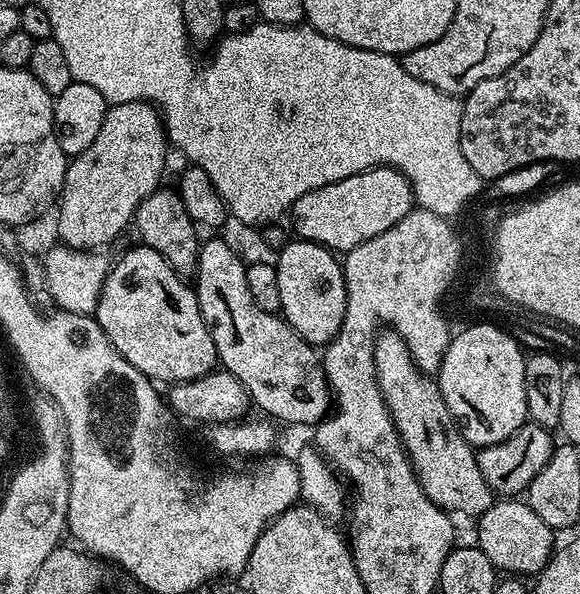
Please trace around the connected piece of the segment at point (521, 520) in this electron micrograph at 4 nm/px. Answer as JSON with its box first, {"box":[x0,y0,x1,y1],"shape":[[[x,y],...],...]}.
{"box":[474,497,556,577],"shape":[[[515,497],[500,498],[483,515],[478,516],[479,528],[475,531],[474,542],[493,561],[496,572],[506,573],[511,577],[538,576],[547,566],[553,552],[556,550],[556,532],[525,501]]]}

